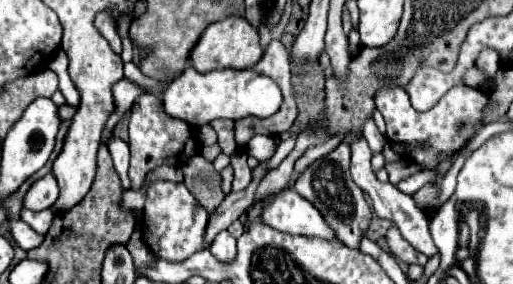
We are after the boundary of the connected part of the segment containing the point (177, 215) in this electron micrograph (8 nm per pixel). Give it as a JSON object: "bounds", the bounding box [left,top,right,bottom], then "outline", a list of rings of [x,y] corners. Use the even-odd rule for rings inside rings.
{"bounds":[141,182,209,262],"outline":[[[155,182],[147,190],[147,202],[143,208],[141,232],[151,252],[169,262],[183,262],[189,256],[205,250],[205,230],[209,224],[209,212],[195,200],[183,182]]]}

